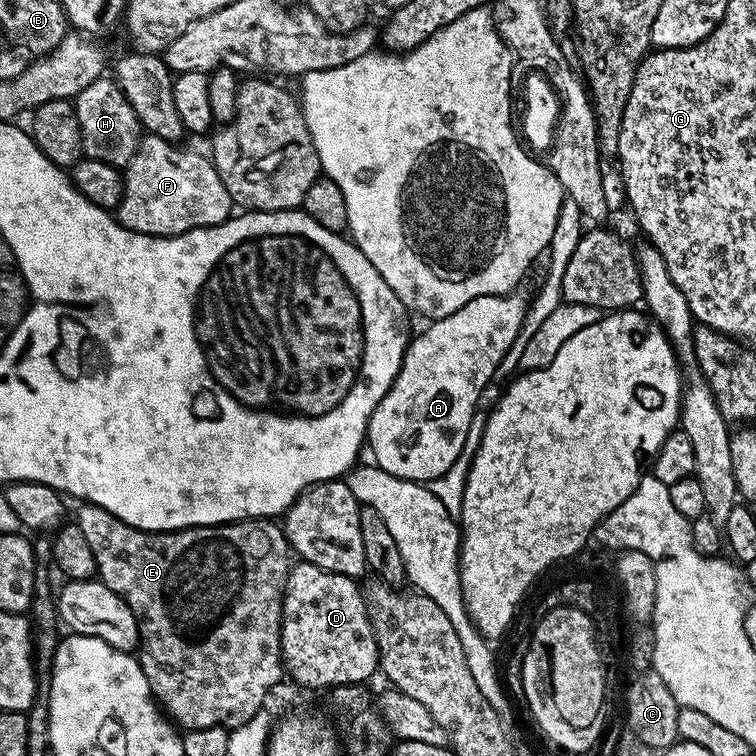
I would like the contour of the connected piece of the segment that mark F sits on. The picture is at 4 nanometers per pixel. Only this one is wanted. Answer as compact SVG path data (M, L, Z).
M145 135L141 139L138 150L123 169L124 193L118 209L118 219L122 226L151 236L181 236L195 228L221 224L233 215L232 199L211 159L205 153L203 156L200 152L180 147L184 146L157 136Z

